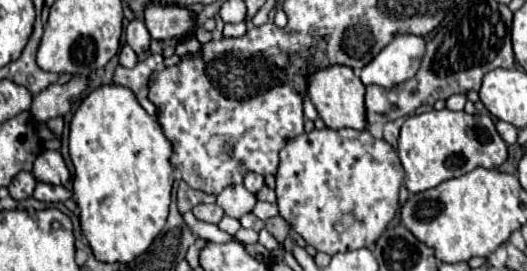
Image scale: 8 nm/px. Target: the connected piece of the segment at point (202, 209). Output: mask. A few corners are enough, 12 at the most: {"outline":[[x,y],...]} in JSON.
{"outline":[[198,204],[192,208],[202,222],[218,224],[224,210],[218,204]]}

